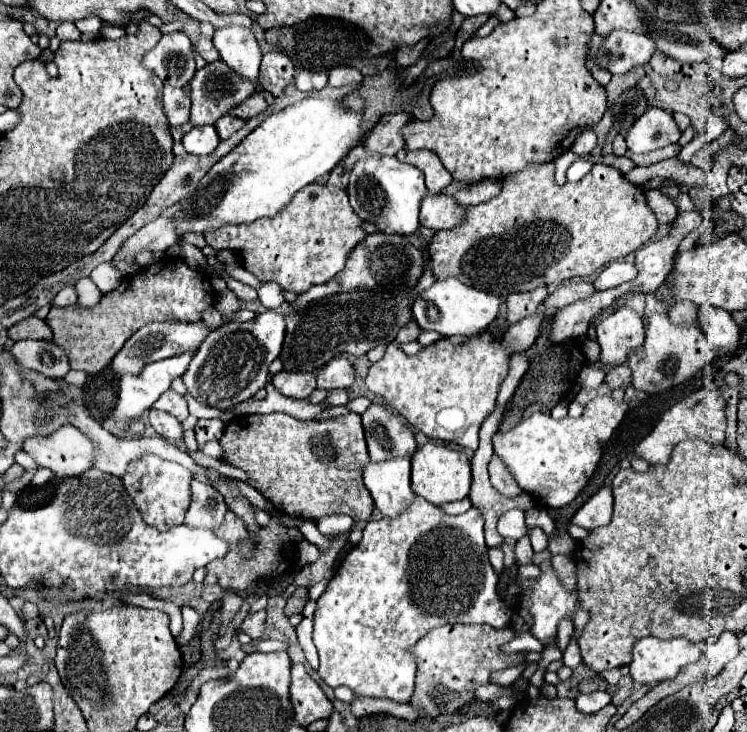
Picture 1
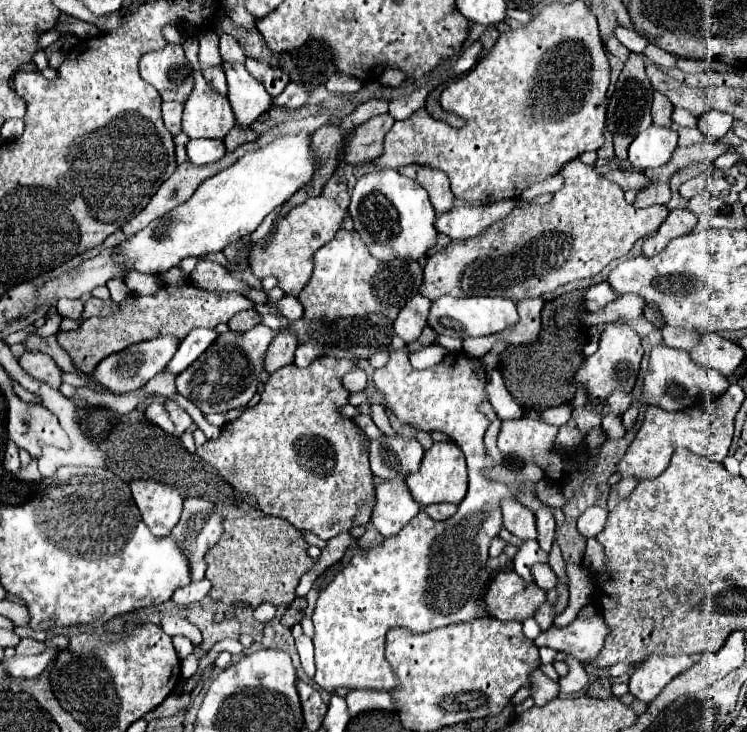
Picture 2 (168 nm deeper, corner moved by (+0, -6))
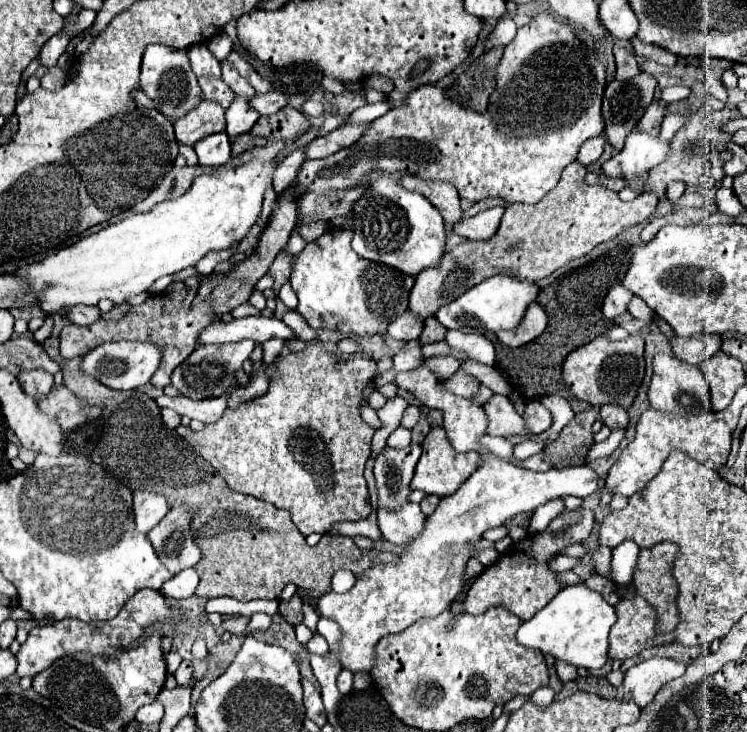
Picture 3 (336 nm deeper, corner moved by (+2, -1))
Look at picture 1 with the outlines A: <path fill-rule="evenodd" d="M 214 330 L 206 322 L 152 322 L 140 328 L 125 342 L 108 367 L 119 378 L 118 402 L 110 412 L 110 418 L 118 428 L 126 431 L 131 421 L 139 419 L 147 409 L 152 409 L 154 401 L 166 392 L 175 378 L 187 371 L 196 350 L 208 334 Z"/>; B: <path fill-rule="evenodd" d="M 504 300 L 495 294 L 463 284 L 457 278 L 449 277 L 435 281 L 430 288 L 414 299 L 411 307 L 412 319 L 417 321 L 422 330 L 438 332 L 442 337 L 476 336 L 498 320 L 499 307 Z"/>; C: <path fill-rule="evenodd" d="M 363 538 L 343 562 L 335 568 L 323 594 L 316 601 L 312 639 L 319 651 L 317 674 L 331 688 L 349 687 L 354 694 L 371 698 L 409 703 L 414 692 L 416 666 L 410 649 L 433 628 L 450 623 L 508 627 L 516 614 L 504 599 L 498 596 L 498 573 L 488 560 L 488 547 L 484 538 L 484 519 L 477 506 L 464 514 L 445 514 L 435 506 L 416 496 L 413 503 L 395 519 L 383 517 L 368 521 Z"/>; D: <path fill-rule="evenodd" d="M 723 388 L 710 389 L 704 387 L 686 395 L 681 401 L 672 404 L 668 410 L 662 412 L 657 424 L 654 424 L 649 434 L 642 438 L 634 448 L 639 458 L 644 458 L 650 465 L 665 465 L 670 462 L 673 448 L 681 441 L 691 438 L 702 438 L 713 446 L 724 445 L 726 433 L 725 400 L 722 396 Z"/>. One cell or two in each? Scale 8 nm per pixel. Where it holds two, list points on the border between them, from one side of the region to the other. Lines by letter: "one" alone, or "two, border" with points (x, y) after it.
A: two, border (195, 351), (185, 351), (167, 358), (151, 361), (136, 374), (126, 372), (118, 377)
B: one
C: one
D: one

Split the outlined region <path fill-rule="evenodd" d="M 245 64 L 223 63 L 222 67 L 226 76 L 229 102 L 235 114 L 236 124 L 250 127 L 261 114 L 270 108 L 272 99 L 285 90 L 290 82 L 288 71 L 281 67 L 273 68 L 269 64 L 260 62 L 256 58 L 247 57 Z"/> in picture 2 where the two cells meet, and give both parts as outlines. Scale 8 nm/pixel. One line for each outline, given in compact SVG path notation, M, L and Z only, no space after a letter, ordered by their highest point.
M247 57L246 59L245 67L253 75L253 78L263 84L272 99L280 96L290 82L288 71L282 70L281 67L273 68L256 58Z
M223 63L229 102L235 114L236 124L250 127L272 105L272 97L263 84L245 67L245 64Z

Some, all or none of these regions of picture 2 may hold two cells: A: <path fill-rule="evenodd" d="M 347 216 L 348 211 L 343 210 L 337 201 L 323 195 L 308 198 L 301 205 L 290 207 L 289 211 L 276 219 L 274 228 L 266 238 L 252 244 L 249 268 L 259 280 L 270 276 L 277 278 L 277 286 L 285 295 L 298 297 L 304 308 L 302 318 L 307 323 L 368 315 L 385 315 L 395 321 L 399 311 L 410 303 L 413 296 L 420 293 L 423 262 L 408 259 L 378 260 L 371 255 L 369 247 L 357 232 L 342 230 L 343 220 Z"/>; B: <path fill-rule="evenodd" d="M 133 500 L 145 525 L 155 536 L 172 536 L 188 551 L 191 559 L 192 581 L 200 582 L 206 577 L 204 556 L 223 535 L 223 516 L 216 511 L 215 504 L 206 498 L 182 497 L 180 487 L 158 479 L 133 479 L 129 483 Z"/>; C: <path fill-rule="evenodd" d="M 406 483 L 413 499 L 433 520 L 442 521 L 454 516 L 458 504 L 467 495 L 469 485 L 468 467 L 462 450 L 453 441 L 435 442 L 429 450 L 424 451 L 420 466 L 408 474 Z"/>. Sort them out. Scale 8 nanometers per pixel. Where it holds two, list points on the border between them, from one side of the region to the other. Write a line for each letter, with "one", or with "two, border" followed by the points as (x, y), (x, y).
A: two, border (341, 229), (314, 254), (311, 276), (299, 292), (298, 297)
B: two, border (185, 499), (182, 503), (180, 517), (170, 531), (170, 534)
C: two, border (457, 505), (439, 502), (423, 508)

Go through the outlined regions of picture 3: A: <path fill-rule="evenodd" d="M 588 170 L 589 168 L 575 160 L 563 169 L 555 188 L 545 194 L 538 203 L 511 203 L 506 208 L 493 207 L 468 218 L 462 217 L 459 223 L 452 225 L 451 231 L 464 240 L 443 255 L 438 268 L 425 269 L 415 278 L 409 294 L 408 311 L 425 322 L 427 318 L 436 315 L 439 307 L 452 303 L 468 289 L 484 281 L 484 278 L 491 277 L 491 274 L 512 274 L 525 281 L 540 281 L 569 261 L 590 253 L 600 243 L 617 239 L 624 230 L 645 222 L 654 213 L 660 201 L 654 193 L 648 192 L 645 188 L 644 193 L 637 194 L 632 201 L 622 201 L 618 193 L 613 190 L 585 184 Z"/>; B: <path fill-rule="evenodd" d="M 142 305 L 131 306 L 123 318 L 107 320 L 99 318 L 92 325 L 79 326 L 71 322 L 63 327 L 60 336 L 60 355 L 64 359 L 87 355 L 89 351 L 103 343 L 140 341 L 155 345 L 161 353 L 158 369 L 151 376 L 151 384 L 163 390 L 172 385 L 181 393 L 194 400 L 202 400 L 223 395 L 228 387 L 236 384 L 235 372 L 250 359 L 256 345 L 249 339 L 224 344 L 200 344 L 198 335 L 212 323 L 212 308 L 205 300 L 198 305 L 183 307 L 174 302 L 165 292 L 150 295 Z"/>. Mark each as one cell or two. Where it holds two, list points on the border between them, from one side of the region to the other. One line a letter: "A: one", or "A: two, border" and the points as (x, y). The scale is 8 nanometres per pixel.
A: two, border (505, 208), (498, 229), (492, 236), (484, 240), (464, 239)
B: two, border (199, 343), (186, 359), (170, 373), (171, 383)

